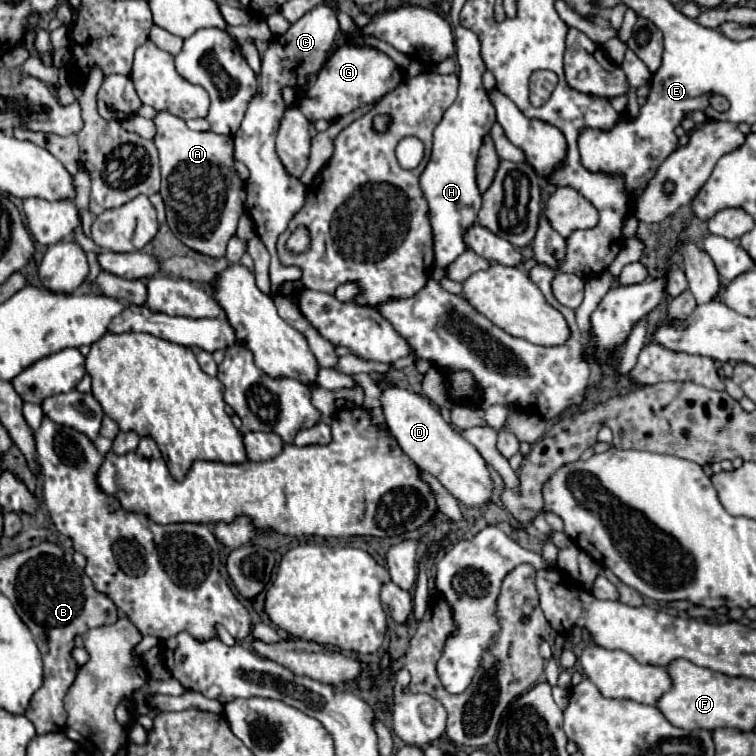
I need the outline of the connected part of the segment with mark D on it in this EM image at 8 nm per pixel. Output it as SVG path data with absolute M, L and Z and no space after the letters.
M389 385L381 391L381 407L391 435L419 469L429 471L433 477L437 477L443 487L463 505L483 507L489 503L491 479L483 457L469 441L461 439L449 427L449 423L439 415L437 407L427 397L397 385Z

